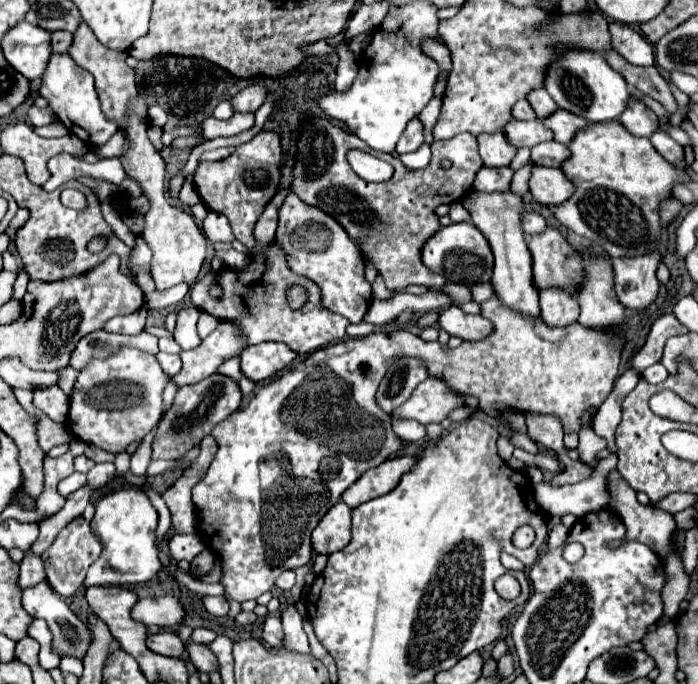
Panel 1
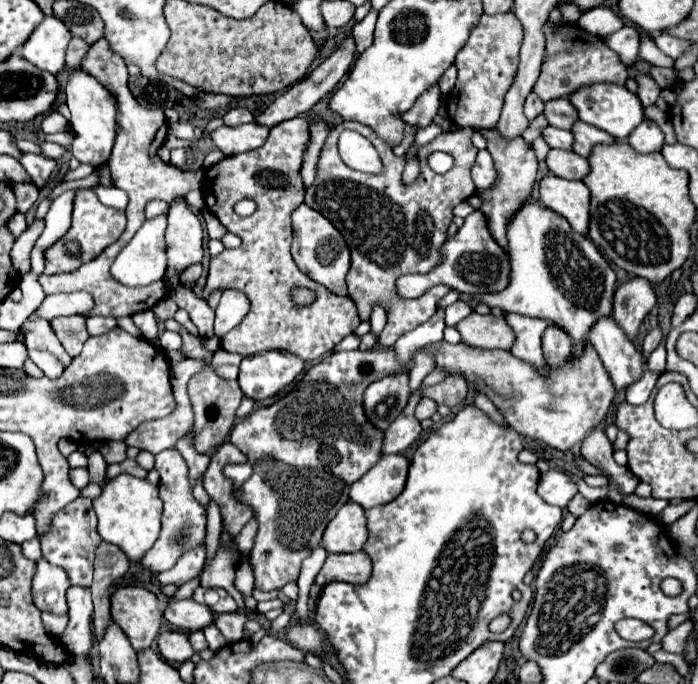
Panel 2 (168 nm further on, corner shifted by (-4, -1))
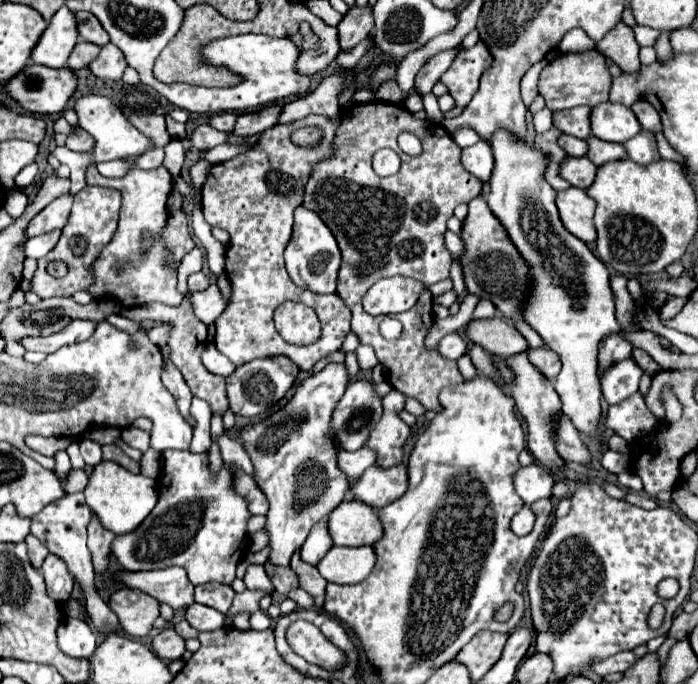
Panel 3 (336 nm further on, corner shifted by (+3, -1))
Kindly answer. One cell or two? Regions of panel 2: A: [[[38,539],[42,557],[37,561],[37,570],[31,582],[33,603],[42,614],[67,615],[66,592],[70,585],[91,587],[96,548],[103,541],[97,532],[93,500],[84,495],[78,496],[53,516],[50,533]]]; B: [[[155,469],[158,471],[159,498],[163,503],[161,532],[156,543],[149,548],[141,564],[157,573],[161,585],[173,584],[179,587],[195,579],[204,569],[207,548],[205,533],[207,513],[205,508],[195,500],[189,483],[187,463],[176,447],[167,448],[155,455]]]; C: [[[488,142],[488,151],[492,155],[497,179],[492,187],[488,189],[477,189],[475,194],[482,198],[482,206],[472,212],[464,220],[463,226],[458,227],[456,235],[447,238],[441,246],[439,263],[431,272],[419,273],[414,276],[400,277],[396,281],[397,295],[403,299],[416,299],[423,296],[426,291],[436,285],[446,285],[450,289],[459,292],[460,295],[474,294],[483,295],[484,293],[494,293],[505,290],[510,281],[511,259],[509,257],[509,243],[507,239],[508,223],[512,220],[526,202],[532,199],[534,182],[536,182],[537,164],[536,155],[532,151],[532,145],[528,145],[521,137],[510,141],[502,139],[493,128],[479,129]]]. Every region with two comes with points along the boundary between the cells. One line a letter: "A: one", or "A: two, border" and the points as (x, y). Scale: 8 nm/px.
A: two, border (42, 557), (53, 565), (61, 567), (66, 573), (70, 584)
B: two, border (204, 545), (199, 544), (185, 551), (170, 567), (157, 573)
C: two, border (477, 210), (482, 213), (491, 237), (508, 255)

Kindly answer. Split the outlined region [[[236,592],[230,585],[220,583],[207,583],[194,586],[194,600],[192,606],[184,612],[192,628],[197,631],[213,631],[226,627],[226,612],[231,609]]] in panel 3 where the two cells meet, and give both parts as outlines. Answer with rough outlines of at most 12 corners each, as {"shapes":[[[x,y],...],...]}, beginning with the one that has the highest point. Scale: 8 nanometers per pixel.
{"shapes":[[[230,585],[194,586],[196,604],[226,613],[236,592]],[[193,603],[184,615],[197,631],[226,627],[226,613]]]}

